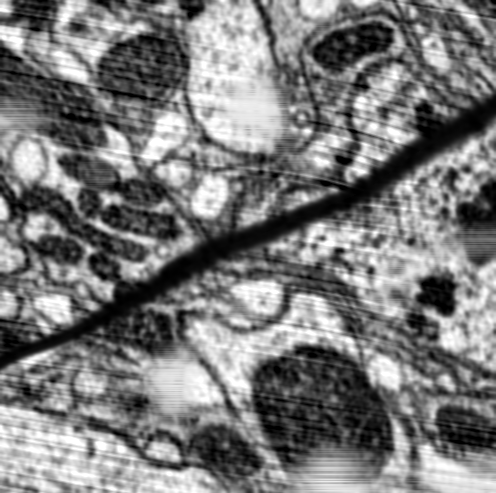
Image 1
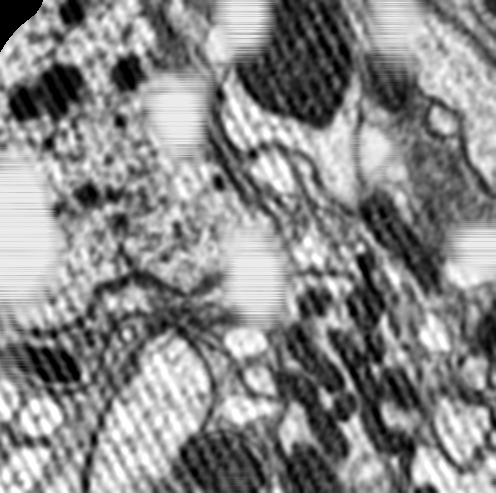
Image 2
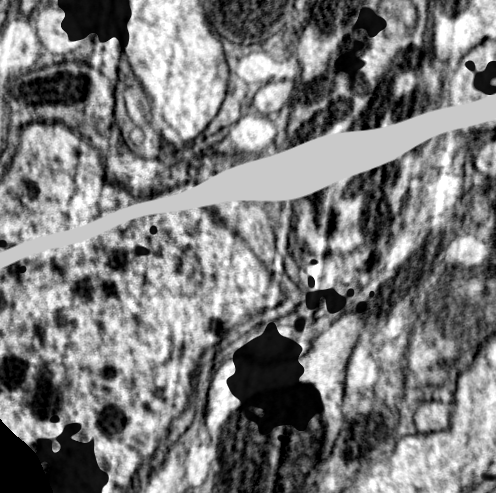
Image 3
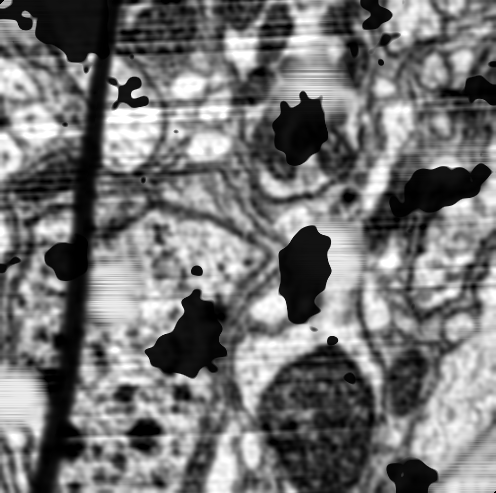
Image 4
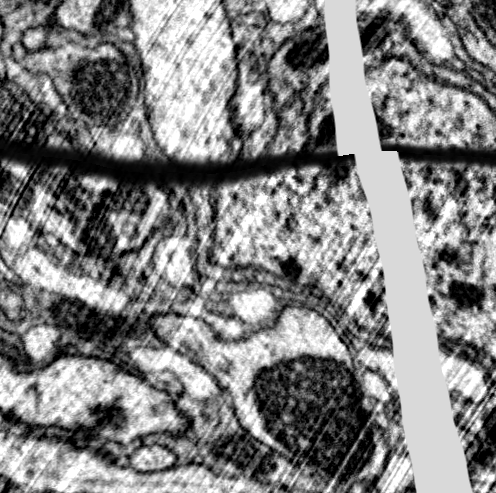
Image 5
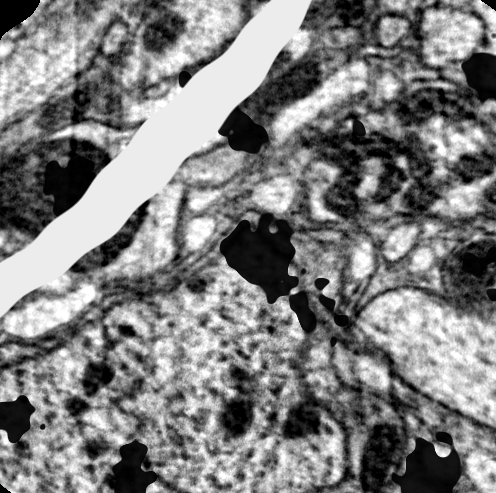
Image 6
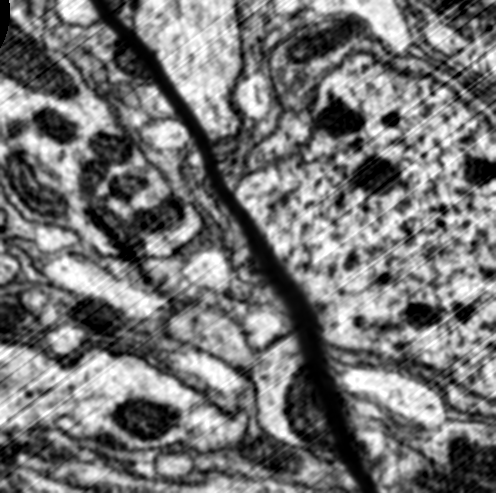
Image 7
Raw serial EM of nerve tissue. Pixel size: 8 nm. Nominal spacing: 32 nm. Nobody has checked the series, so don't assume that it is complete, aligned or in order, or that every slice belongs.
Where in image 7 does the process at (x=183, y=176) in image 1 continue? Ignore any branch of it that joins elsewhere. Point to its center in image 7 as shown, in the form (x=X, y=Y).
(x=165, y=135)

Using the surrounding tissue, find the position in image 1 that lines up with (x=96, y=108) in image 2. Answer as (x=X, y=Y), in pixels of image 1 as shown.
(x=438, y=240)

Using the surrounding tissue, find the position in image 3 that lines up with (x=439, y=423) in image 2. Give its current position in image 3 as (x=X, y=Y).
(x=456, y=85)

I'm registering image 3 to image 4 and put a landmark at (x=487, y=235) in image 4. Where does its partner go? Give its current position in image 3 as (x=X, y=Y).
(x=485, y=328)

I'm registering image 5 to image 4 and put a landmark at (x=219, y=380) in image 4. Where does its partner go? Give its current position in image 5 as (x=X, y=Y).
(x=345, y=318)

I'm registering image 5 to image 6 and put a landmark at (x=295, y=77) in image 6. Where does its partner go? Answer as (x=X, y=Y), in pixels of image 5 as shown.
(x=70, y=319)

